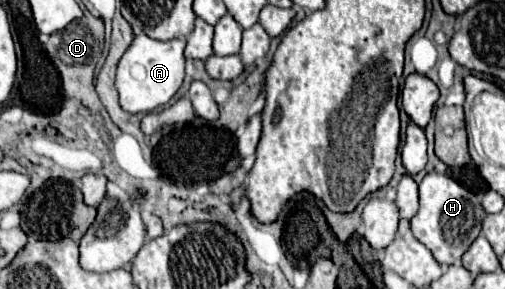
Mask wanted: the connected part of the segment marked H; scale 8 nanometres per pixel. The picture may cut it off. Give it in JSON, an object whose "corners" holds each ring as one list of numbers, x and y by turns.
{"corners":[[432,171,420,183,420,209,410,219,410,229,414,237,432,251,432,257,440,265,454,265,480,235,484,215,486,213,474,193,458,185,448,175]]}

